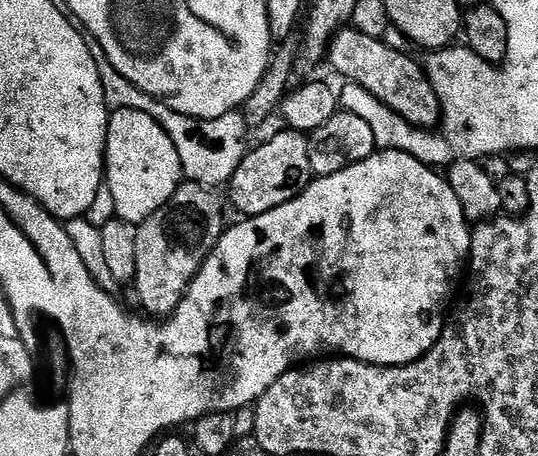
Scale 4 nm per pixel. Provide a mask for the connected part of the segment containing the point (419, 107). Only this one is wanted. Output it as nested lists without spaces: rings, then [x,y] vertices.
[[[345,27],[328,42],[326,61],[332,64],[338,76],[345,77],[345,82],[370,91],[374,99],[390,107],[390,111],[398,114],[413,129],[435,130],[440,120],[436,92],[428,82],[423,64],[408,56],[405,51],[394,51],[394,47],[390,47],[381,38],[362,35],[356,29]]]

